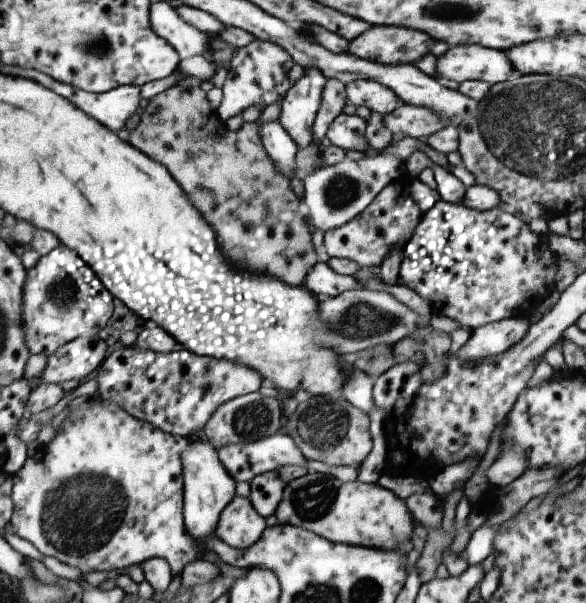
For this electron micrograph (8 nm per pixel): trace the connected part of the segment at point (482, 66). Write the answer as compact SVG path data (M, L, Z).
M479 44L450 46L443 55L436 57L435 69L435 79L444 77L455 83L465 80L481 80L491 85L511 77L510 63L507 61L505 52L484 48Z

